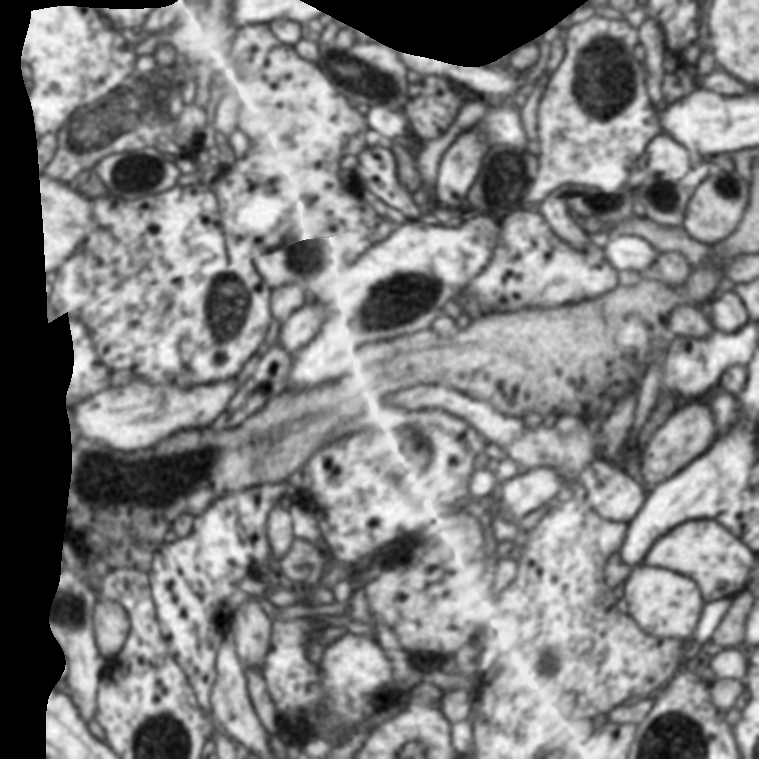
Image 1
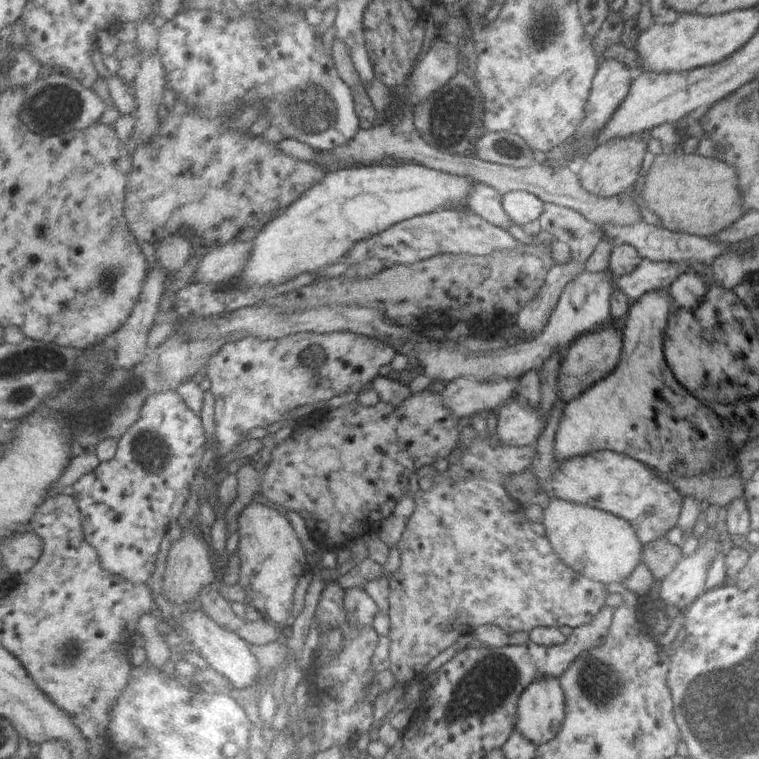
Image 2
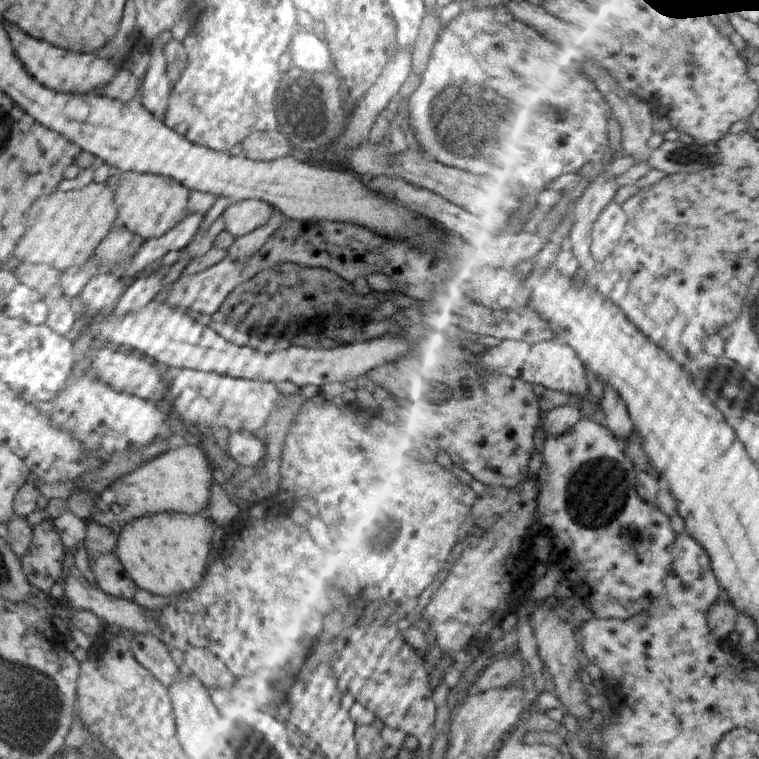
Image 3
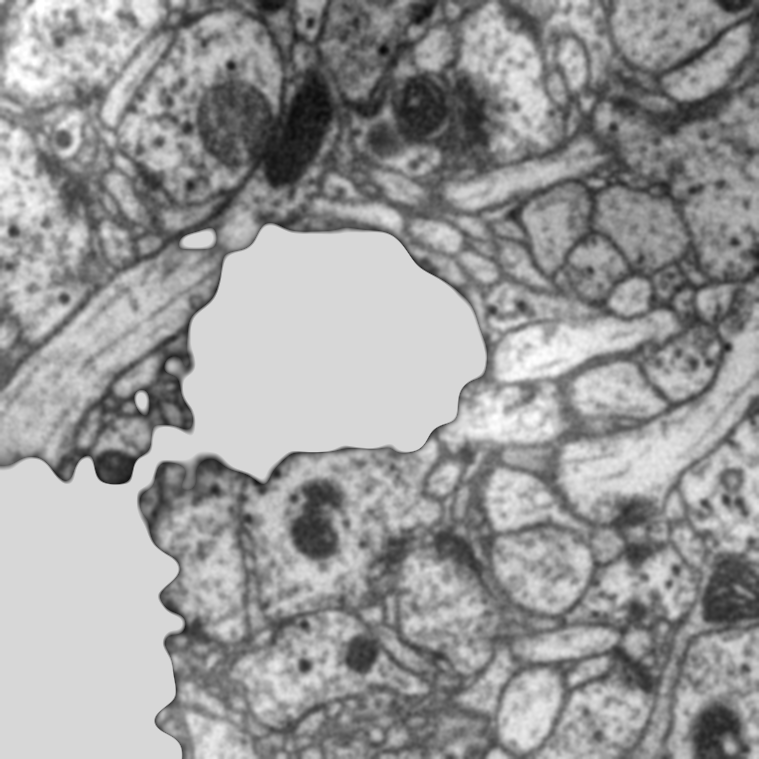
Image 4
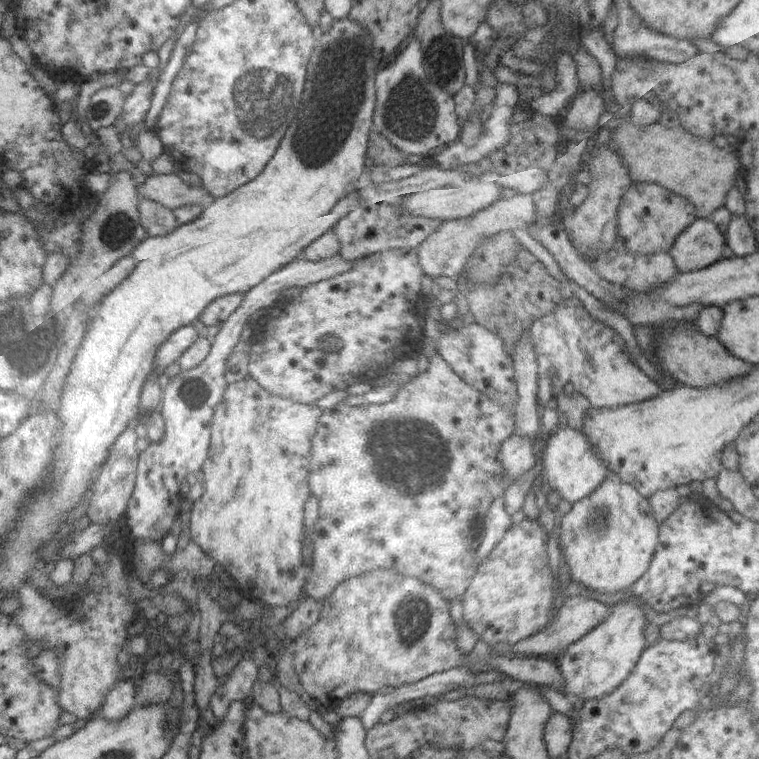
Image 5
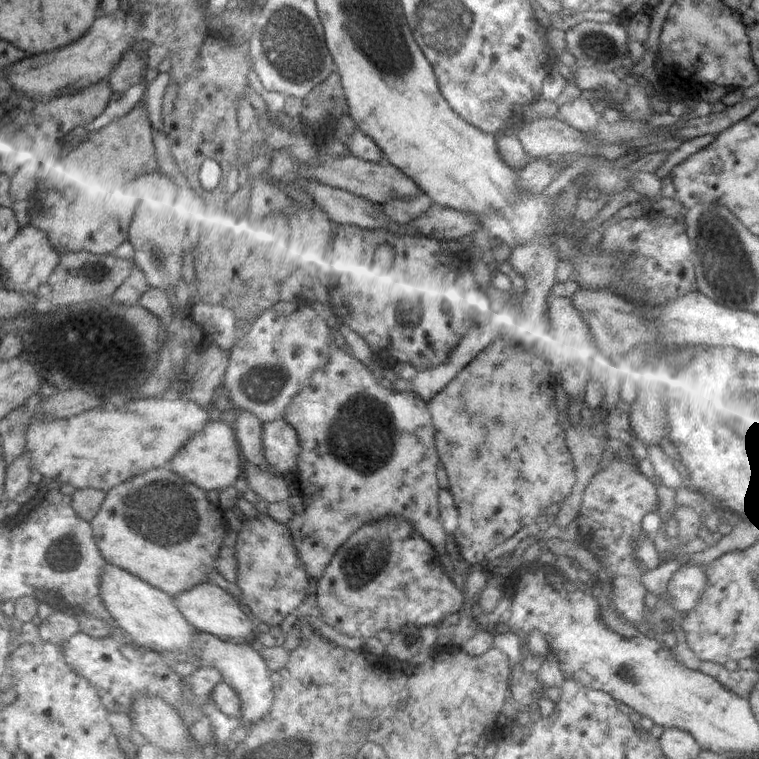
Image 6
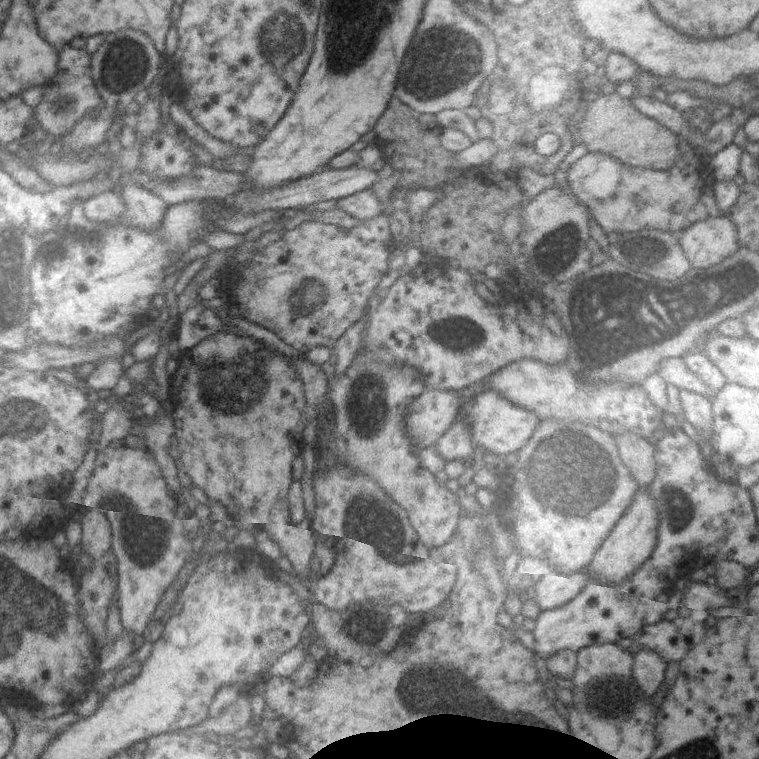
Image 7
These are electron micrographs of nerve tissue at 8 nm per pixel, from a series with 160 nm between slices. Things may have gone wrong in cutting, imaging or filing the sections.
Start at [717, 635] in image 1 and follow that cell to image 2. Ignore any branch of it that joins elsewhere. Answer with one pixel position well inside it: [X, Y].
[662, 556]

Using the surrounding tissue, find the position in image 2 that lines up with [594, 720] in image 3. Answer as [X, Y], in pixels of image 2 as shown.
[140, 661]

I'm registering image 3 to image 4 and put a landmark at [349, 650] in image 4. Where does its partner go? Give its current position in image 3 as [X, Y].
[339, 660]

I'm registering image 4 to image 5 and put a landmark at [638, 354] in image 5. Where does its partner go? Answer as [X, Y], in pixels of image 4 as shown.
[577, 394]

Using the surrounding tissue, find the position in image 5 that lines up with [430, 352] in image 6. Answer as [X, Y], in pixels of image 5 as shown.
[308, 375]

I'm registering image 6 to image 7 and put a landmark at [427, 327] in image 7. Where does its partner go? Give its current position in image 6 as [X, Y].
[293, 367]

